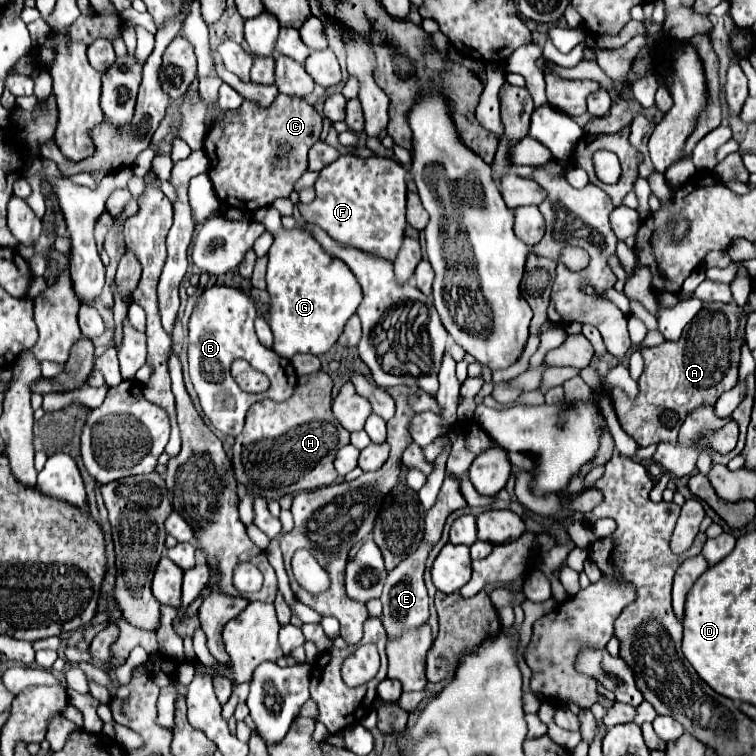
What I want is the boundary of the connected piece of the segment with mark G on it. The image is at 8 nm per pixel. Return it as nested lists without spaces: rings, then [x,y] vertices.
[[[271,206],[255,210],[253,220],[267,226],[273,234],[267,264],[267,292],[271,296],[269,326],[275,336],[273,350],[291,358],[295,354],[325,354],[339,338],[345,322],[355,314],[363,300],[363,292],[353,278],[353,272],[321,248],[307,230],[285,230],[277,210]]]

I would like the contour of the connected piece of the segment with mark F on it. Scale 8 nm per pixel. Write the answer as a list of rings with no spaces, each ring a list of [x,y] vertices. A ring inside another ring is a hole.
[[[345,154],[319,172],[315,182],[315,200],[311,204],[299,204],[299,210],[309,224],[323,228],[333,240],[395,260],[397,250],[401,248],[401,238],[405,236],[405,176],[407,168],[391,158],[359,158],[355,154]]]

